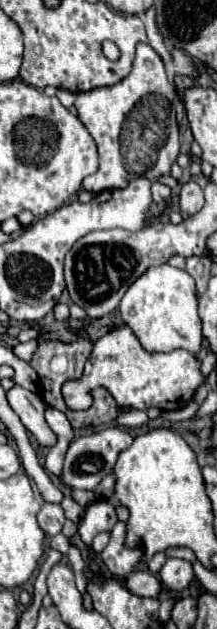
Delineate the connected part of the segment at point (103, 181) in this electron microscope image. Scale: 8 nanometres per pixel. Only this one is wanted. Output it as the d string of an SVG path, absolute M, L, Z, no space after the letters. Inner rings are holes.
M140 43L136 47L134 69L126 79L110 87L98 87L76 95L74 107L78 111L78 119L98 143L100 157L100 169L84 179L86 191L100 193L106 189L124 189L134 177L142 173L140 167L148 167L150 181L170 175L170 165L180 153L178 123L170 107L172 97L174 89L166 79L162 59L146 43Z

